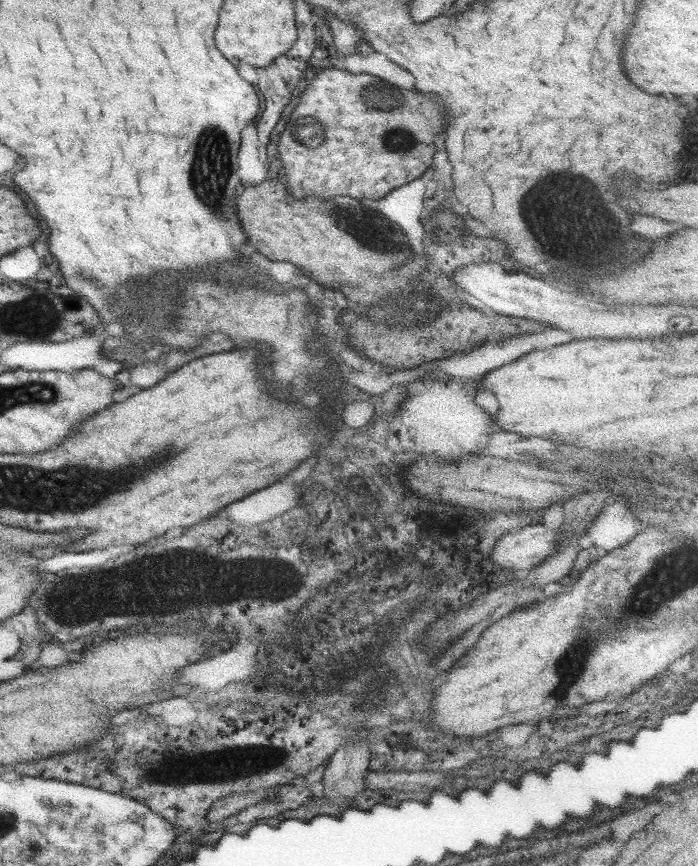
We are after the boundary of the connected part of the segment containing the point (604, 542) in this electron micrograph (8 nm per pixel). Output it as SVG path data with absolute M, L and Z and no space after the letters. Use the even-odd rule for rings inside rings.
M615 495L613 503L605 506L603 511L597 513L597 516L593 519L587 531L583 533L583 537L588 537L595 546L599 546L599 548L603 548L603 550L609 552L614 548L628 543L640 530L639 520L636 520L630 513L626 499L620 495Z

